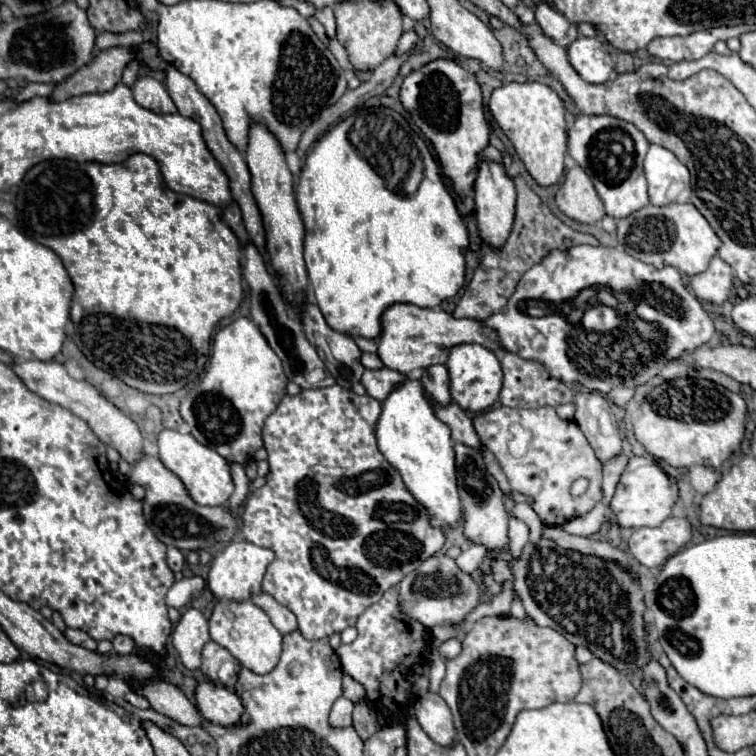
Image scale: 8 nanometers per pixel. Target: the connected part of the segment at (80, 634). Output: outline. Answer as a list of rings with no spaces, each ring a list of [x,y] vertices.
[[[66,628],[64,630],[64,636],[72,642],[72,644],[78,644],[78,646],[84,646],[88,650],[96,650],[96,640],[90,638],[84,630],[74,630],[74,628]]]

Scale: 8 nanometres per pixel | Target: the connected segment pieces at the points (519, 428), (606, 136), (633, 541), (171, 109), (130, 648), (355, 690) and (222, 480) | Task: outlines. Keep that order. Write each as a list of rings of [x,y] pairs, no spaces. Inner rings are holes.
[[[496,406],[476,416],[474,428],[484,446],[494,454],[510,488],[534,498],[532,508],[544,524],[560,526],[572,518],[584,516],[602,498],[602,466],[596,462],[594,450],[588,446],[576,422],[558,418],[552,406],[536,410]],[[508,446],[524,446],[524,454],[514,456]],[[578,478],[588,480],[588,490],[582,496],[572,498],[570,488]]]
[[[576,116],[568,130],[568,152],[590,176],[608,216],[620,220],[648,204],[648,186],[642,170],[648,140],[636,126],[612,116]]]
[[[668,518],[656,528],[638,528],[632,532],[628,546],[632,556],[646,568],[664,566],[664,562],[688,544],[692,534],[686,518]]]
[[[140,76],[134,82],[132,92],[134,92],[134,100],[140,106],[144,106],[144,108],[148,108],[152,112],[158,112],[158,114],[174,114],[176,112],[176,106],[172,102],[172,98],[164,90],[162,82],[158,82],[156,78]]]
[[[116,636],[112,640],[112,644],[114,644],[116,654],[132,654],[134,652],[134,642],[128,636]]]
[[[343,673],[342,677],[343,684],[343,696],[351,700],[352,702],[364,702],[366,692],[363,686],[356,683],[355,680]]]
[[[162,430],[158,436],[160,460],[172,470],[184,484],[190,498],[200,506],[224,506],[234,492],[234,484],[230,478],[230,464],[210,450],[208,446],[196,442],[190,434],[180,434],[176,430]]]

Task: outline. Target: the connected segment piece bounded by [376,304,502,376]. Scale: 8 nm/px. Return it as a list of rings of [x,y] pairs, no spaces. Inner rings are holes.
[[[392,304],[384,310],[380,318],[380,334],[376,338],[378,344],[378,358],[382,364],[390,370],[396,370],[404,376],[408,376],[414,370],[424,370],[434,364],[446,364],[448,352],[452,346],[474,342],[480,344],[492,352],[500,352],[500,342],[496,338],[494,330],[484,328],[478,320],[472,318],[454,318],[452,314],[444,310],[430,310],[430,308],[418,308],[414,304]]]

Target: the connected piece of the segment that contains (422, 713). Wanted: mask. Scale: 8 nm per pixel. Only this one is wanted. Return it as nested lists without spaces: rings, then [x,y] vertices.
[[[426,692],[416,700],[416,718],[422,730],[440,746],[452,746],[456,740],[456,728],[452,722],[452,712],[440,694]]]

